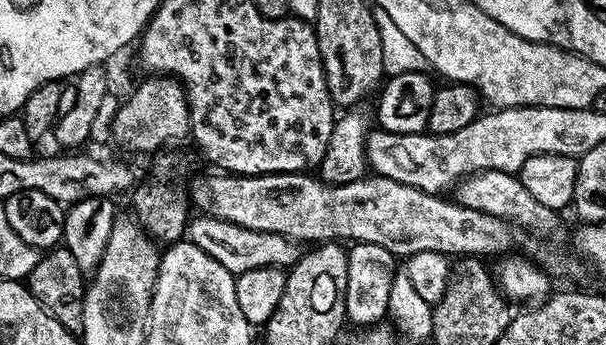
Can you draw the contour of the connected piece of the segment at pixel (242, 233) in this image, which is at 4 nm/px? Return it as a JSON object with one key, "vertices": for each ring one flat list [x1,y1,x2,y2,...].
{"vertices":[[194,216,189,218,185,236,196,247,200,247,200,251,212,255,212,259,216,259,216,263,220,263,220,267,224,267,229,273,237,275,244,271,252,271,256,267,268,267,269,265,289,267,298,261,299,242,292,241,289,237,240,227,236,223,228,223,219,217]]}

